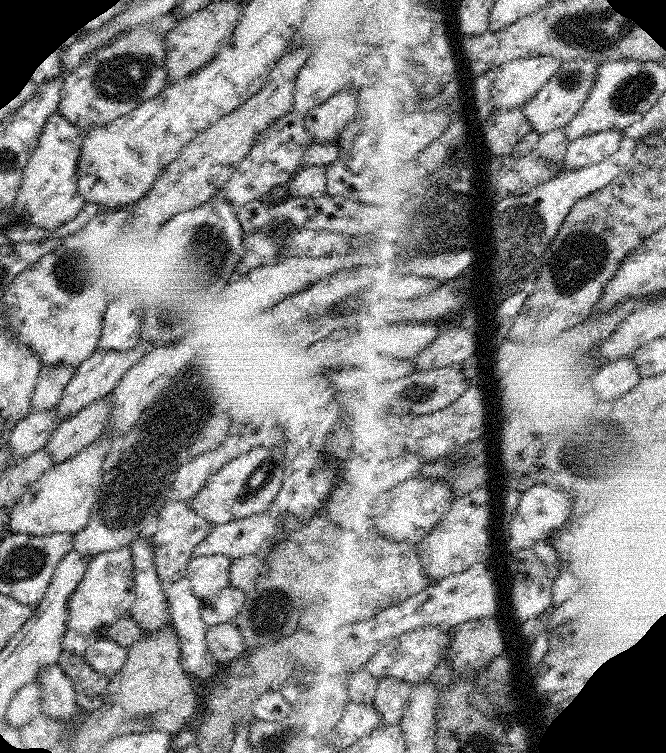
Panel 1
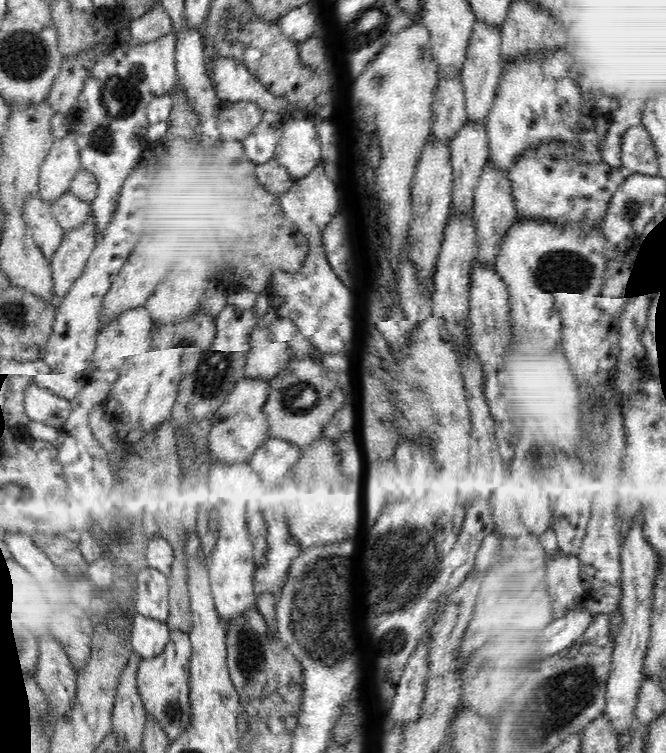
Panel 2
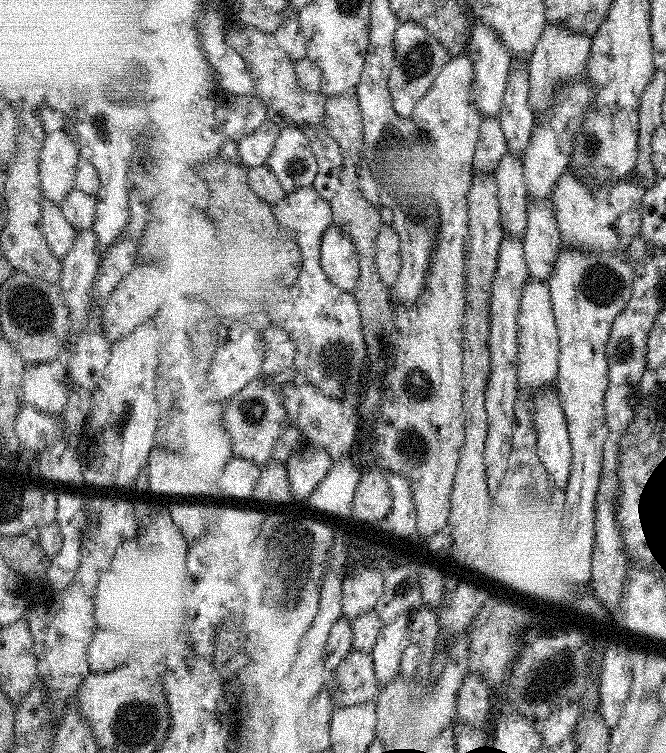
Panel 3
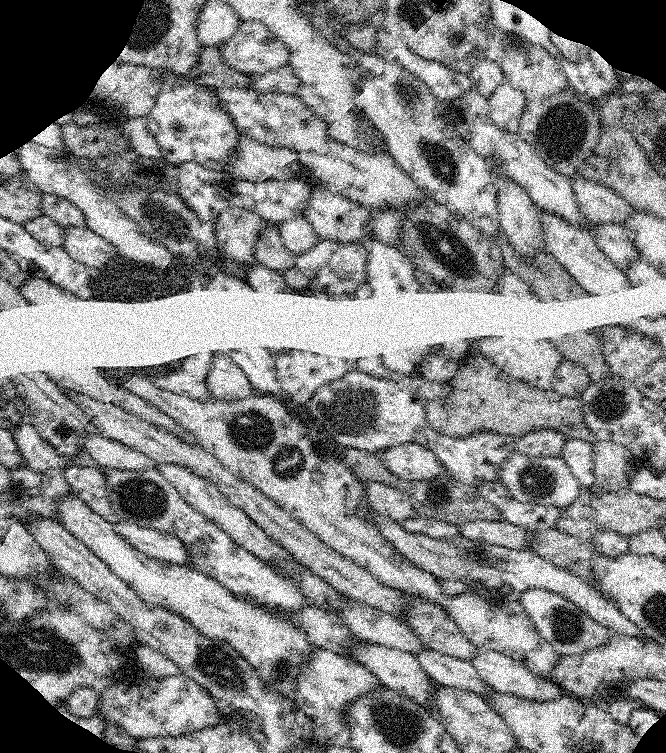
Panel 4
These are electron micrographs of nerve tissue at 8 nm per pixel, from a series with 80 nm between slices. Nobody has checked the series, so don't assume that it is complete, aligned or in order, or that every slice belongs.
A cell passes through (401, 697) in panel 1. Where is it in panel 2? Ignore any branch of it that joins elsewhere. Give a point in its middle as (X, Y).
(72, 213)

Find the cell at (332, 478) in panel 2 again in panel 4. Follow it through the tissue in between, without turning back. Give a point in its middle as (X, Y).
(270, 253)

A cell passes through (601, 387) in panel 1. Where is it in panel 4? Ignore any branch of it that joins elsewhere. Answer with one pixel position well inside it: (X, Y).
(249, 49)

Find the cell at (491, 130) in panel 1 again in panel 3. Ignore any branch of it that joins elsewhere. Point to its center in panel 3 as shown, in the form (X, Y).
(354, 680)

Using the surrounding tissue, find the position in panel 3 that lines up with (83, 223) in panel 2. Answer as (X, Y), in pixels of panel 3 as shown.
(88, 213)

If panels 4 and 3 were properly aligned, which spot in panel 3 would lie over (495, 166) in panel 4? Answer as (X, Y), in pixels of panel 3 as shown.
(97, 368)

